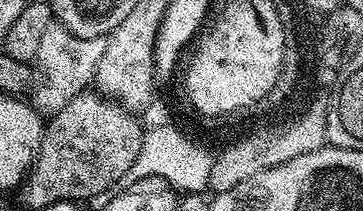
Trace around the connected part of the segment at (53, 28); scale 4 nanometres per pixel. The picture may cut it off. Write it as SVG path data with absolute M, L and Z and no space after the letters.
M53 19L50 25L46 25L35 58L35 62L40 63L40 71L44 74L44 80L41 83L39 80L35 84L34 90L31 92L32 100L30 99L36 114L41 117L56 115L62 109L66 109L66 105L70 105L70 101L74 101L74 97L89 90L90 84L96 78L96 70L92 67L92 63L98 65L98 61L102 61L102 53L106 53L107 48L107 36L98 36L85 41L71 34L56 19Z

